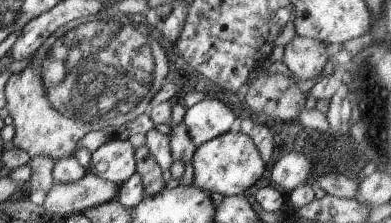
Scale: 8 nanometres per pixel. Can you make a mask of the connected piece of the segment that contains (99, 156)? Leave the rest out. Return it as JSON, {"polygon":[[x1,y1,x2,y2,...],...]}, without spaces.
{"polygon":[[110,140,91,153,89,173,120,186,135,173,134,148,128,140]]}

